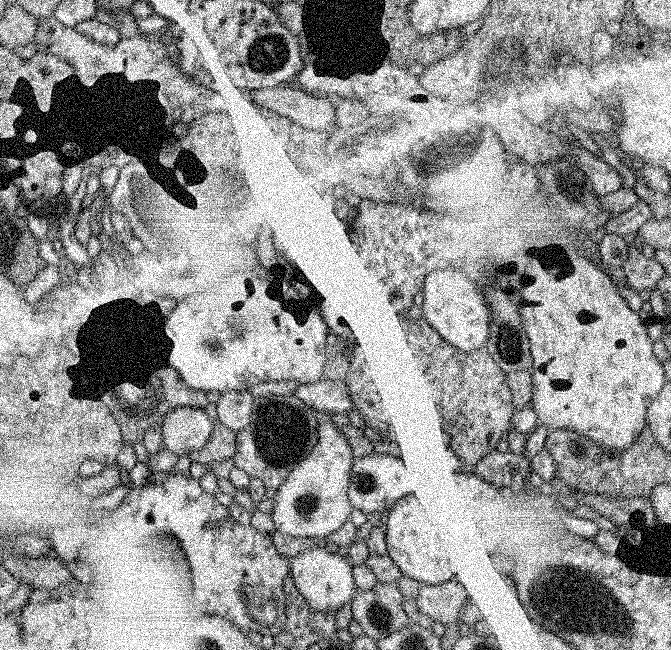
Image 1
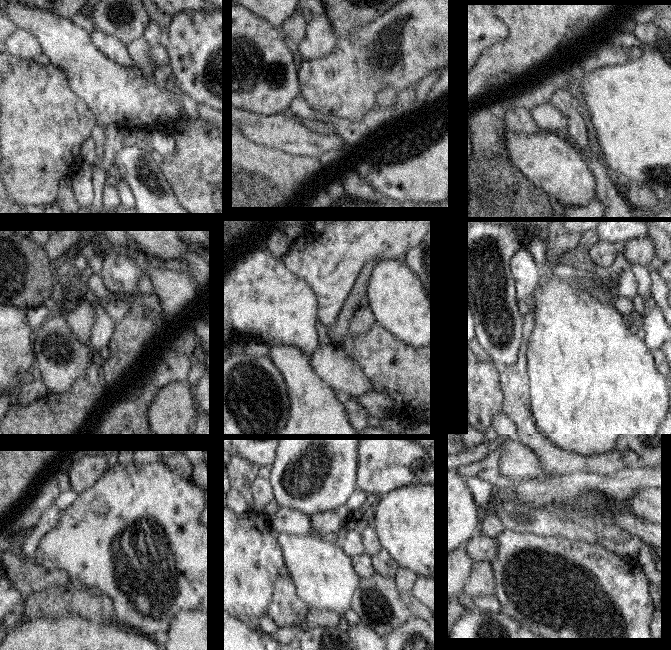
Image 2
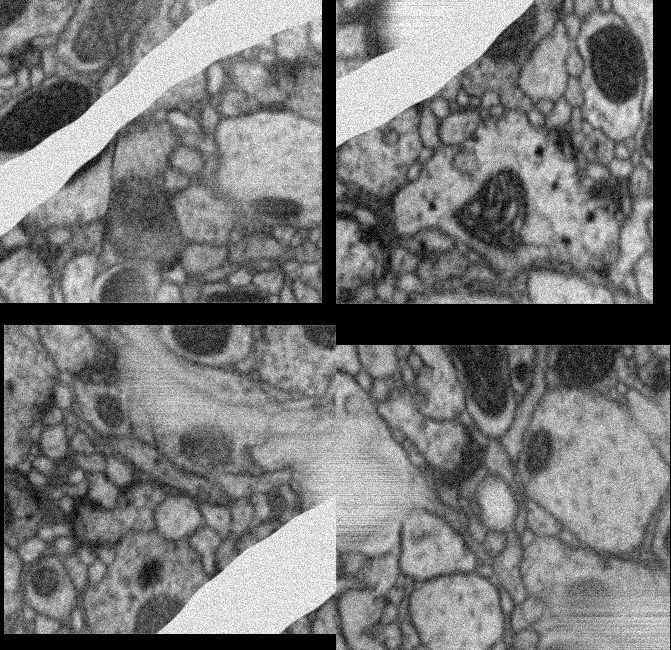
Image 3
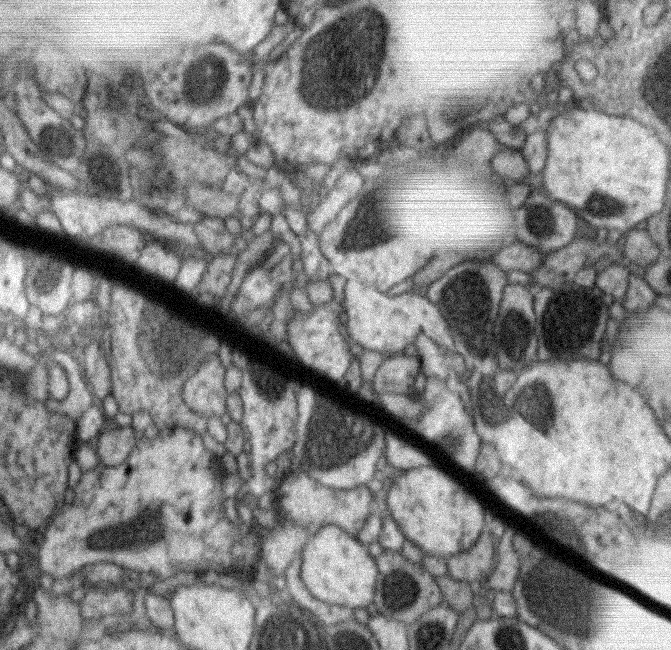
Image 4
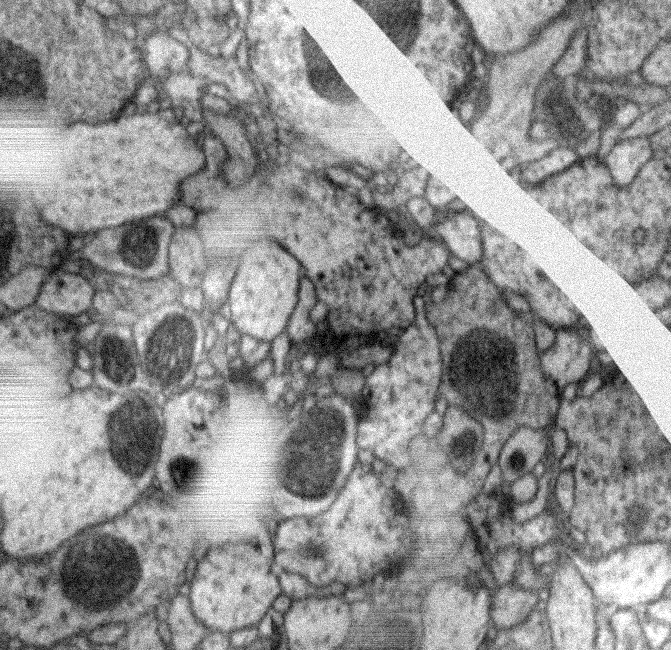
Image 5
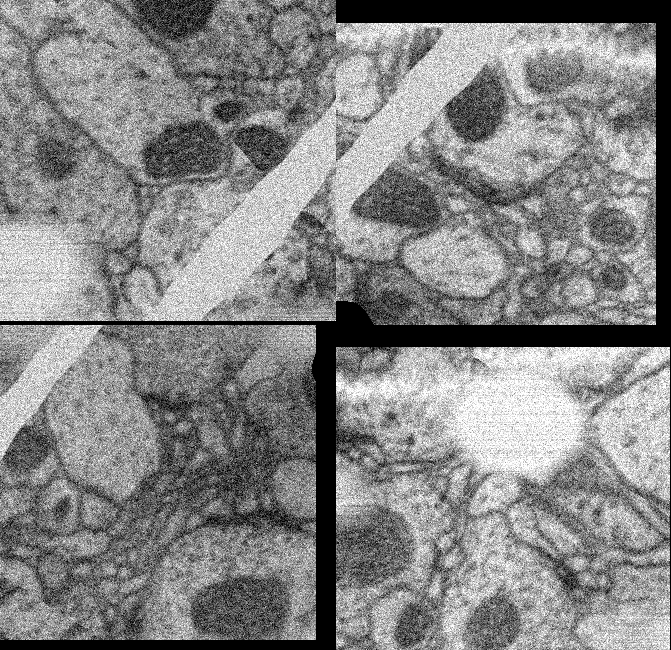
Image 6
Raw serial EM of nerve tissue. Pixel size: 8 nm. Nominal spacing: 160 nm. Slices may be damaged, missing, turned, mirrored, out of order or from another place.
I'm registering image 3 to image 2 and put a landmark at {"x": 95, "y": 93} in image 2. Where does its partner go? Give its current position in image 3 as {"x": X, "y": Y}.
{"x": 79, "y": 345}

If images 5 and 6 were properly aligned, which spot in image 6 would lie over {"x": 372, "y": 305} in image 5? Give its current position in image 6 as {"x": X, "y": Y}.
{"x": 400, "y": 414}

